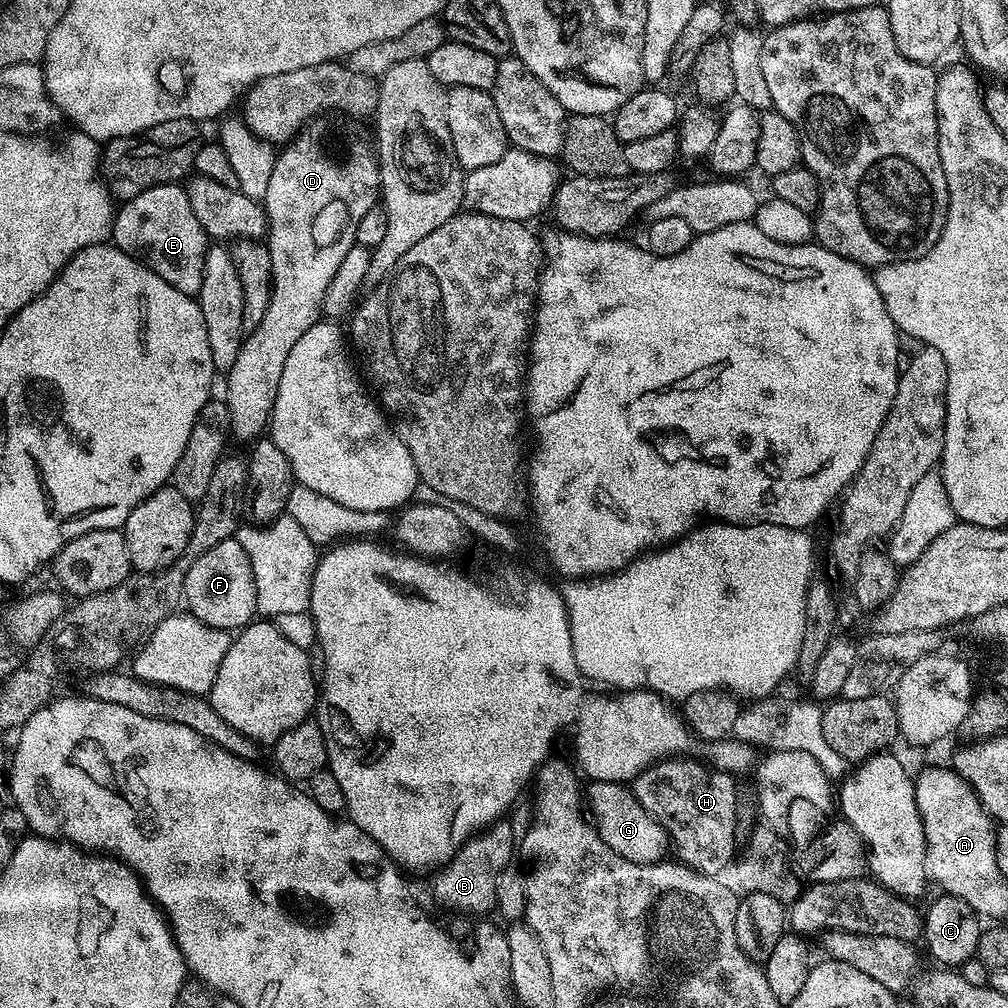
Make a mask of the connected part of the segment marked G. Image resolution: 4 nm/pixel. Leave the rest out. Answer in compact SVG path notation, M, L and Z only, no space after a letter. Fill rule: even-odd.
M592 782L587 785L586 798L590 804L592 802L591 815L600 830L600 837L606 846L610 846L610 850L614 850L614 854L635 864L658 864L665 859L664 851L670 848L668 833L640 805L631 787L623 783Z

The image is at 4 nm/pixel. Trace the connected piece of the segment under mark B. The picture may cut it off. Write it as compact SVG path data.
M497 822L487 830L467 840L454 854L449 864L439 869L436 885L432 892L436 900L444 908L452 912L465 912L468 916L480 916L483 912L493 911L496 908L496 881L495 870L503 870L514 860L514 828L511 823Z

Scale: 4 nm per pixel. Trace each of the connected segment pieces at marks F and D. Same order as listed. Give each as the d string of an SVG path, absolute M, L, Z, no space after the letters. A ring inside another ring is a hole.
M236 538L218 542L206 554L195 557L184 575L183 603L194 618L206 626L239 630L257 615L254 570L250 558ZM253 615L253 616L252 616Z
M309 123L300 136L277 155L270 182L266 185L262 203L268 218L266 243L272 259L272 293L262 322L245 335L238 359L226 373L226 403L232 423L231 435L235 439L237 436L240 440L252 442L265 435L278 394L278 382L282 382L282 370L286 370L286 358L290 358L290 350L300 344L302 334L321 319L327 287L333 281L342 258L356 243L358 221L366 215L366 210L377 207L381 199L380 161L373 141L356 132L339 136L334 125L320 123Z

